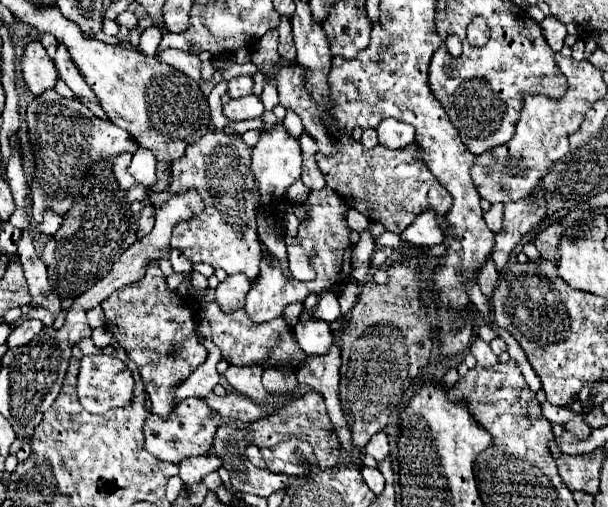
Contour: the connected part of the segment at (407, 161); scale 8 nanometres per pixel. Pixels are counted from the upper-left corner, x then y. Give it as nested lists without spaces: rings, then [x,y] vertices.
[[[340,136],[338,152],[332,156],[316,154],[316,162],[328,188],[340,192],[346,204],[360,210],[368,220],[382,222],[386,230],[402,234],[406,226],[410,226],[410,222],[424,210],[436,210],[440,216],[440,226],[444,228],[444,218],[452,208],[452,196],[420,158],[420,146],[414,144],[400,150],[390,150],[378,144],[374,150],[364,150],[354,138]]]

